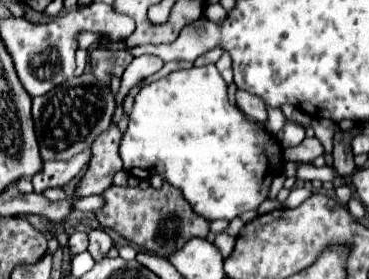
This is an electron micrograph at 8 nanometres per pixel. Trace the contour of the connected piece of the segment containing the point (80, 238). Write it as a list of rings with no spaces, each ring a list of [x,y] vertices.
[[[83,231],[73,233],[73,235],[69,237],[69,251],[71,251],[73,255],[77,255],[77,253],[83,253],[85,249],[87,249],[87,233],[83,233]]]

